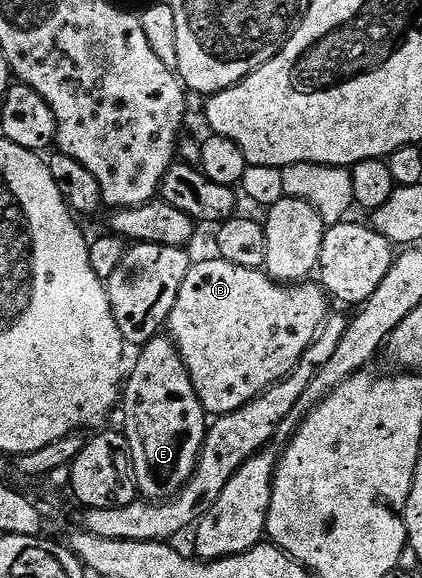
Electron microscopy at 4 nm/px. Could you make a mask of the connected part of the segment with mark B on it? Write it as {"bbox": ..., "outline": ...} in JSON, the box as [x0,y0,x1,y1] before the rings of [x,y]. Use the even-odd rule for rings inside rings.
{"bbox":[168,259,332,418],"outline":[[[213,259],[191,263],[188,278],[184,278],[184,286],[180,286],[176,306],[172,306],[168,335],[184,358],[202,409],[217,418],[240,410],[285,380],[318,337],[318,331],[331,315],[332,304],[321,283],[303,282],[287,286],[270,279],[265,271],[257,268],[232,266],[227,260]]]}

